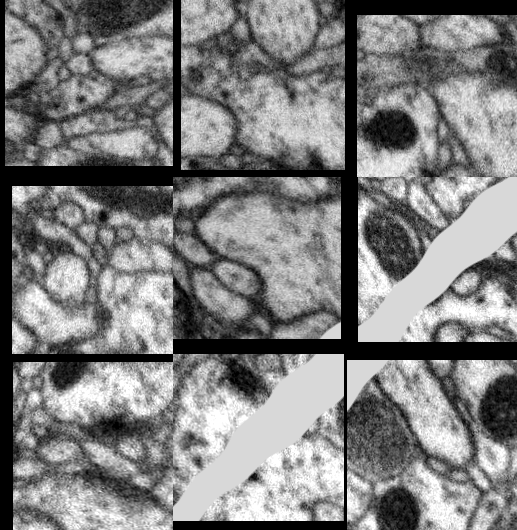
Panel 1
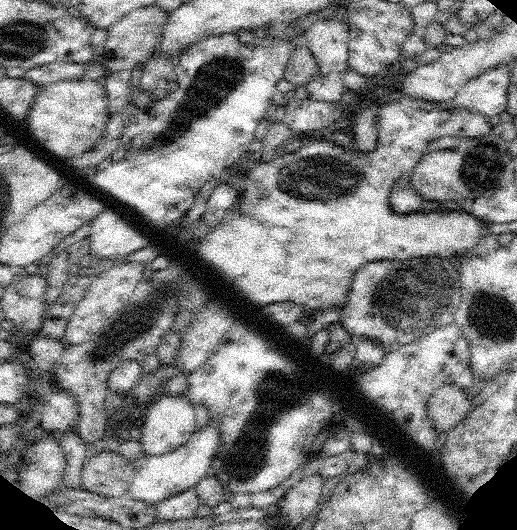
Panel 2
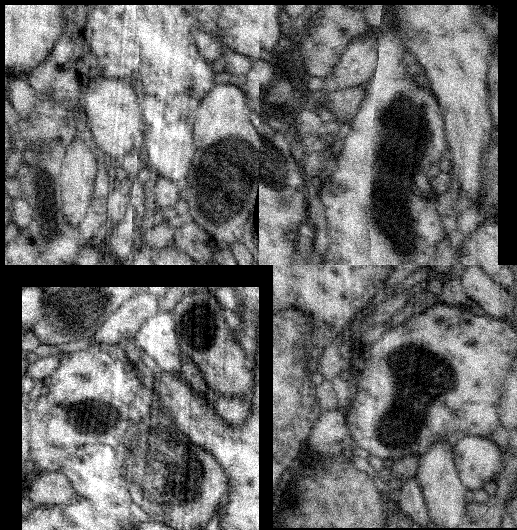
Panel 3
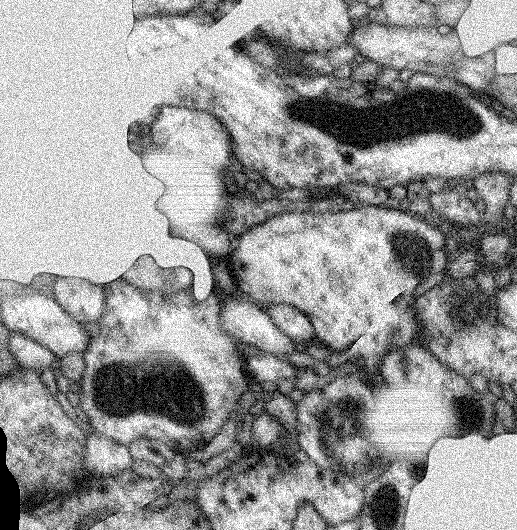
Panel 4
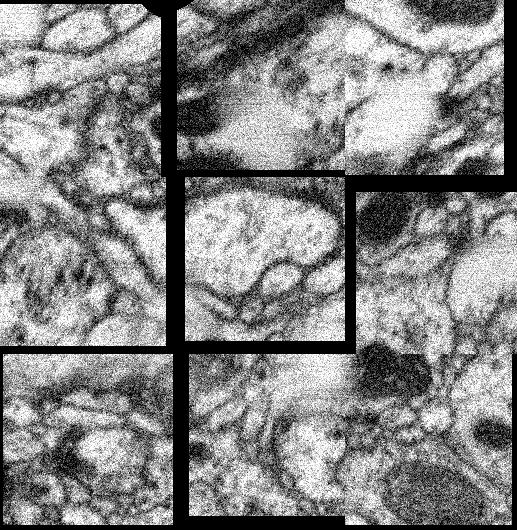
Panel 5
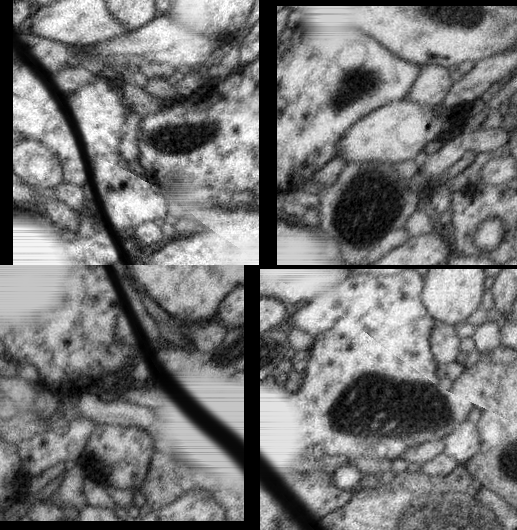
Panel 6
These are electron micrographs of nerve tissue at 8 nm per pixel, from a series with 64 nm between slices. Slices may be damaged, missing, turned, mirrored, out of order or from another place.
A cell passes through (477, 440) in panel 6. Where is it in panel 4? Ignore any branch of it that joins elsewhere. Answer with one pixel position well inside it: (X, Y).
(102, 457)

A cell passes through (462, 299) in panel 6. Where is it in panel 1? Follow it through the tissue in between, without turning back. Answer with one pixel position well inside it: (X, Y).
(69, 280)

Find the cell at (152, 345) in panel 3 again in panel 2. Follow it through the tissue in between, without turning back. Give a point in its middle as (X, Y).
(505, 206)

